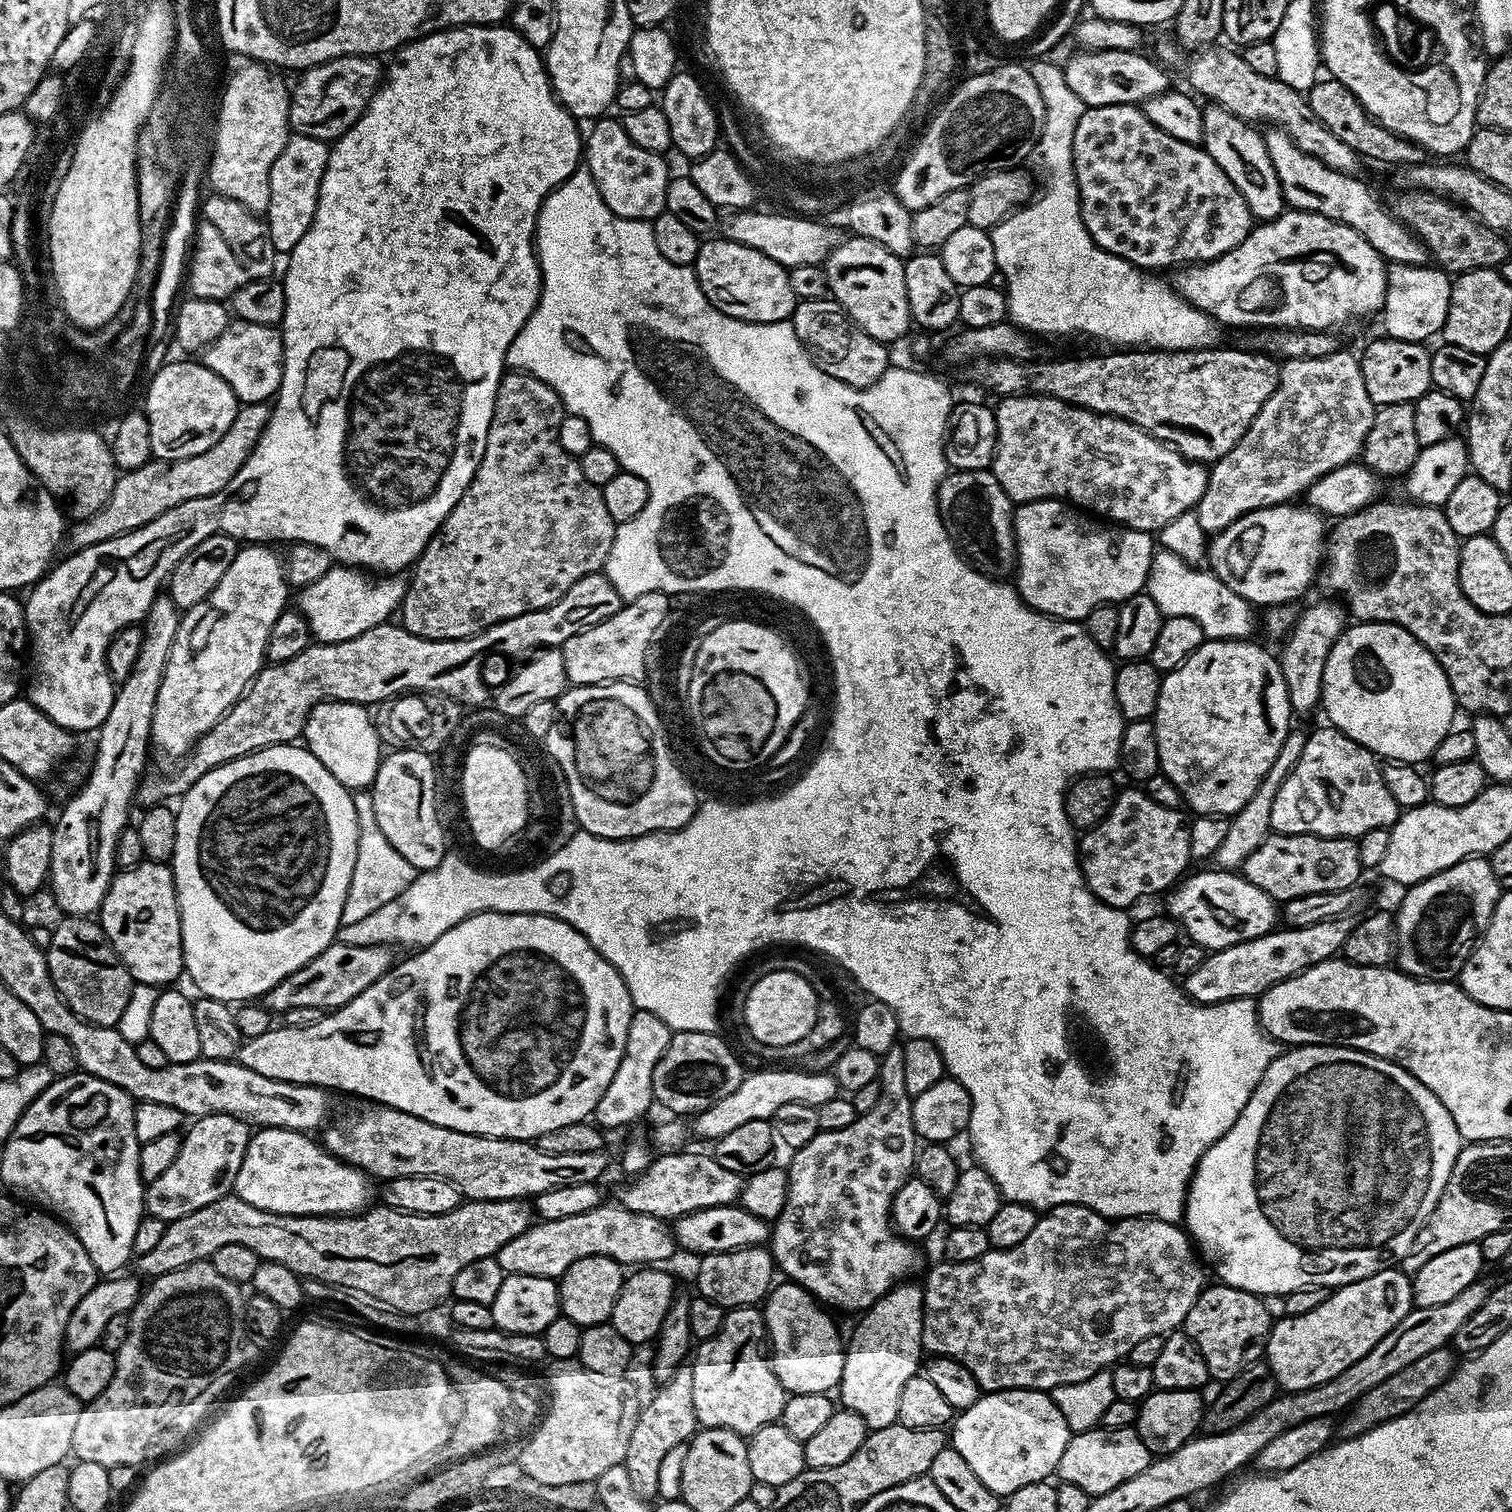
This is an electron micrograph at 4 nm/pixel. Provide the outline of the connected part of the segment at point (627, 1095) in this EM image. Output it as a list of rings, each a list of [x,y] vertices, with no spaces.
[[[633,1011],[630,1030],[626,1030],[626,1046],[622,1062],[618,1062],[618,1070],[614,1070],[614,1078],[610,1078],[610,1086],[606,1086],[594,1113],[595,1123],[601,1129],[624,1127],[627,1129],[640,1122],[640,1119],[647,1114],[648,1107],[653,1107],[654,1066],[658,1066],[666,1046],[670,1046],[672,1034],[672,1029],[666,1026],[666,1022],[662,1022],[662,1018],[658,1018],[658,1014]]]

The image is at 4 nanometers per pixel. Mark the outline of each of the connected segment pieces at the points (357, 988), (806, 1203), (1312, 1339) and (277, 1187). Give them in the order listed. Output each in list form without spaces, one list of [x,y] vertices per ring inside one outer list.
[[[339,940],[327,947],[322,954],[316,956],[294,974],[288,975],[282,982],[264,997],[265,1005],[274,1014],[283,1014],[291,1009],[314,1006],[321,1010],[335,1010],[352,1001],[366,990],[378,978],[382,977],[394,966],[393,949],[389,945],[350,946]]]
[[[902,1047],[891,1048],[890,1051],[883,1053],[879,1057],[879,1077],[880,1093],[878,1102],[874,1110],[861,1112],[857,1115],[856,1121],[850,1126],[845,1126],[843,1130],[830,1130],[829,1132],[820,1131],[806,1146],[795,1149],[791,1153],[792,1165],[787,1165],[788,1190],[786,1192],[786,1206],[782,1206],[782,1214],[771,1225],[770,1228],[770,1251],[777,1269],[785,1272],[787,1279],[793,1284],[800,1284],[811,1296],[815,1296],[821,1305],[829,1309],[841,1308],[844,1312],[856,1312],[863,1314],[868,1311],[878,1298],[882,1298],[887,1292],[895,1288],[897,1284],[902,1284],[913,1279],[912,1276],[920,1267],[923,1269],[924,1256],[919,1252],[917,1245],[911,1240],[905,1240],[899,1232],[894,1230],[892,1222],[892,1203],[898,1194],[900,1187],[913,1175],[914,1165],[916,1163],[916,1153],[918,1151],[918,1137],[914,1130],[914,1118],[912,1117],[913,1096],[906,1090],[906,1081],[904,1080]]]
[[[1396,1266],[1384,1268],[1378,1274],[1370,1274],[1370,1278],[1329,1291],[1326,1302],[1314,1306],[1310,1314],[1285,1316],[1275,1321],[1268,1336],[1266,1362],[1285,1393],[1328,1384],[1335,1376],[1343,1377],[1348,1366],[1374,1349],[1413,1307],[1411,1275]]]
[[[260,1128],[253,1131],[236,1175],[235,1195],[250,1202],[250,1206],[258,1206],[258,1210],[287,1216],[351,1216],[364,1211],[373,1203],[373,1181],[369,1174],[332,1155],[317,1141],[316,1145],[312,1138],[302,1132],[291,1132],[289,1128]]]

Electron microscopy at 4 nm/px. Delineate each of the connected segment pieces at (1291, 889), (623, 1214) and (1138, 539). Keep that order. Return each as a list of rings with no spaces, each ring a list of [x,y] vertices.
[[[1270,834],[1246,858],[1242,874],[1258,890],[1277,902],[1293,900],[1302,894],[1318,894],[1326,890],[1346,890],[1357,883],[1362,875],[1356,840],[1330,836],[1282,836]]]
[[[604,1202],[594,1210],[586,1210],[586,1214],[533,1223],[524,1233],[498,1249],[495,1257],[506,1274],[559,1278],[582,1258],[605,1256],[617,1260],[621,1266],[656,1266],[664,1262],[660,1260],[670,1259],[675,1252],[678,1252],[676,1237],[665,1221],[631,1212],[616,1202]]]
[[[1054,499],[1019,505],[1012,521],[1016,535],[1014,587],[1036,612],[1080,622],[1100,604],[1119,605],[1145,591],[1154,555],[1153,533],[1101,522]]]

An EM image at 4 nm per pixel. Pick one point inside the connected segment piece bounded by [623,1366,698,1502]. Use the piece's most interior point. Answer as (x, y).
(669, 1420)

